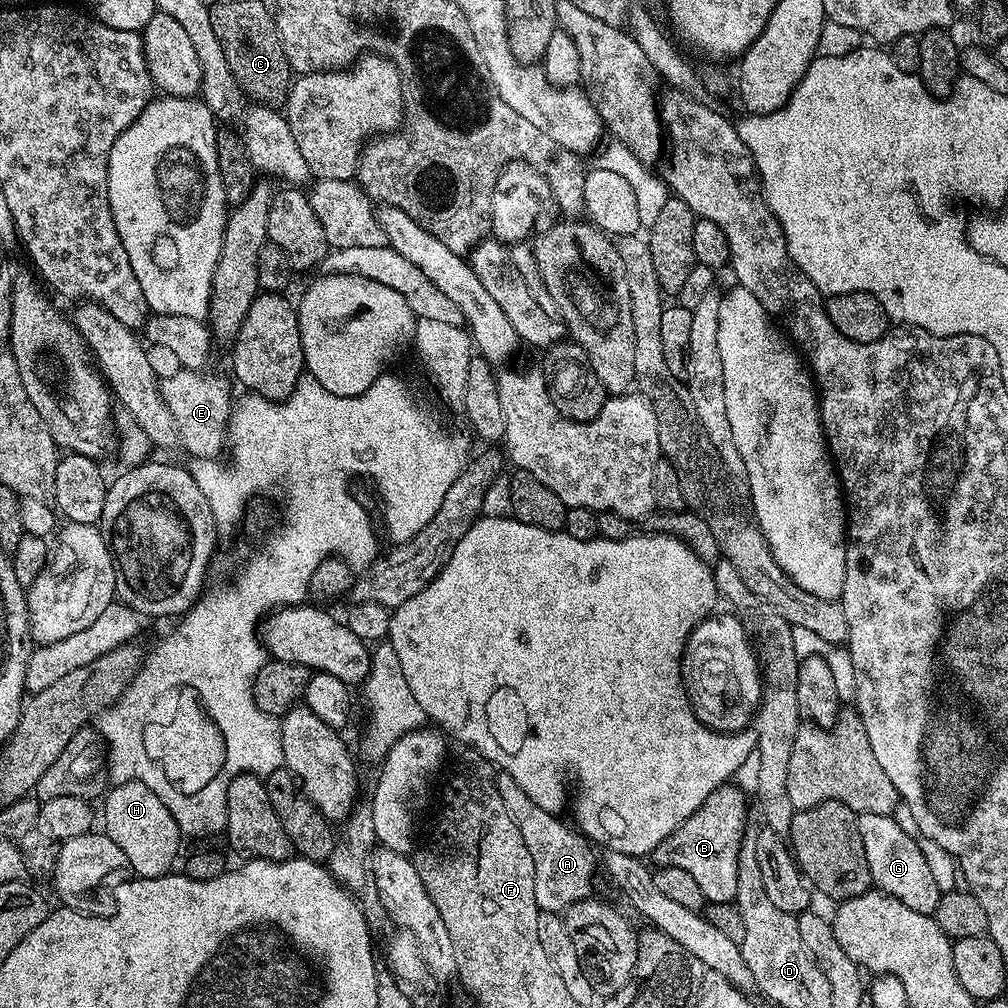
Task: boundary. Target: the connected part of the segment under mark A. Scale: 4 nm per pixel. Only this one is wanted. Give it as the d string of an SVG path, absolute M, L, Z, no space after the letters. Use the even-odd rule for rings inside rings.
M497 771L496 785L502 802L534 858L534 898L541 911L559 913L571 904L587 899L593 892L594 874L598 872L598 852L591 840L571 823L563 824L554 812L542 810L538 802L530 802L530 794L510 778L510 774ZM596 852L597 856L596 856Z

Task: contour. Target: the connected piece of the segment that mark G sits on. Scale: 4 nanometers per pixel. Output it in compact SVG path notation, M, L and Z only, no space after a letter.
M862 812L856 821L858 834L862 834L862 846L866 846L866 862L870 866L873 885L887 896L898 898L902 906L932 916L940 901L942 887L936 881L937 873L926 866L917 837L911 831L908 833L892 816Z

